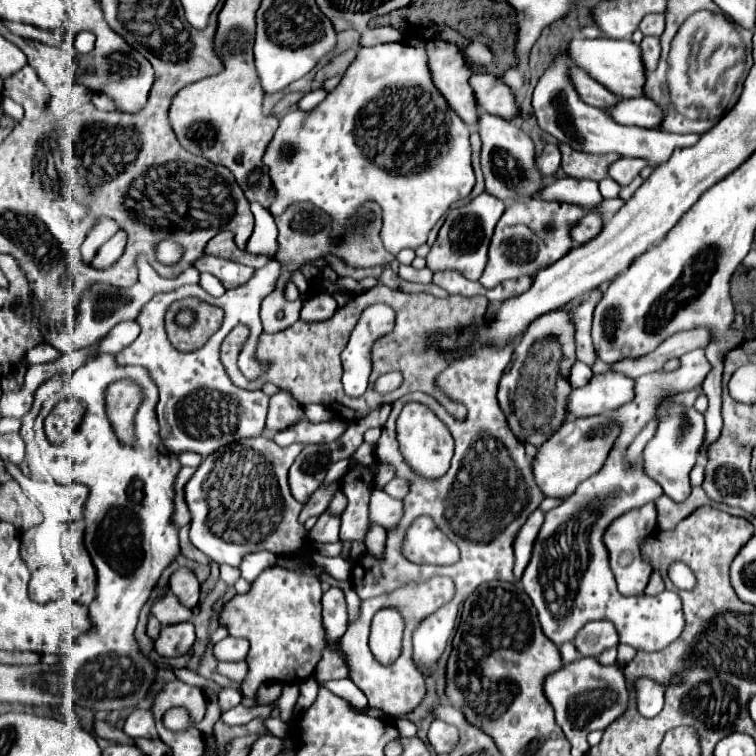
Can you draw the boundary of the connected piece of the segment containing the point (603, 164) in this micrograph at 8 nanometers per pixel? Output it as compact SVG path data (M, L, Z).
M559 143L559 147L561 147L561 155L563 155L563 171L575 179L601 181L603 177L607 177L607 167L615 159L619 159L619 157L611 157L611 153L609 155L579 153L563 143Z

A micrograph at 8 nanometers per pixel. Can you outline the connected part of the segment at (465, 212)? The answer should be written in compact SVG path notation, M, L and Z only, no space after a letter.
M481 193L471 203L449 211L443 227L439 229L437 241L431 247L431 253L427 255L427 267L433 273L451 269L471 281L479 281L479 277L487 265L487 247L489 247L493 229L495 229L499 217L503 215L503 211L505 211L505 203L489 193Z

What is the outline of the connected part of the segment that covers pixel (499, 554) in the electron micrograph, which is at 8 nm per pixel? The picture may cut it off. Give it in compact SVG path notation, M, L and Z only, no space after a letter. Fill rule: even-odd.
M513 343L505 347L483 345L477 349L473 357L455 361L449 369L445 369L437 377L437 385L443 391L447 391L453 401L459 401L467 407L467 417L463 421L451 417L443 409L443 405L439 405L431 395L421 391L407 393L393 403L391 415L383 427L383 435L375 445L377 459L381 463L395 465L397 477L411 481L411 493L403 499L405 513L399 523L399 529L395 529L395 533L387 533L385 557L375 559L371 553L367 553L353 563L355 567L351 579L359 599L367 599L369 595L385 595L409 583L411 579L429 579L433 575L451 577L455 583L455 597L447 605L439 607L435 613L425 617L419 623L419 627L413 631L413 661L417 665L431 665L443 655L455 627L459 603L463 603L481 583L493 579L515 583L511 569L513 541L521 525L527 521L527 517L545 499L543 491L535 485L531 461L525 455L525 447L515 439L515 435L507 427L507 419L503 417L495 397L499 377L503 375L505 367L511 361L513 347L515 347ZM409 401L419 401L431 407L439 415L439 419L447 423L455 439L455 457L451 461L451 469L439 479L425 479L415 471L411 471L411 467L405 463L399 451L399 443L395 437L395 421L401 407ZM421 515L433 517L435 525L441 525L441 531L449 533L449 539L457 543L461 551L461 559L455 565L445 565L445 567L415 565L403 555L401 547L405 541L405 533L411 527L411 523Z

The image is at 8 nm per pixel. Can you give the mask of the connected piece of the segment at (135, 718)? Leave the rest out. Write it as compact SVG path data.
M133 709L133 713L127 717L123 731L133 737L133 739L155 739L157 731L155 731L155 721L153 721L153 713L143 711L143 709Z

